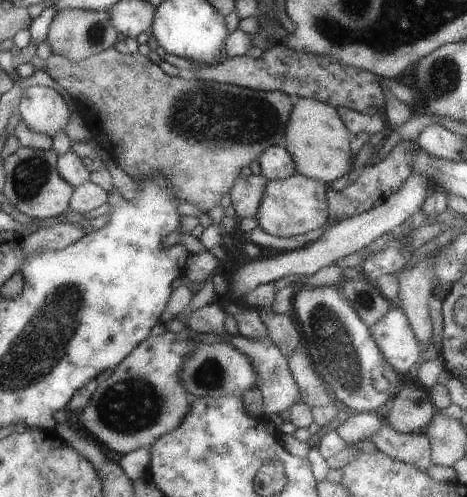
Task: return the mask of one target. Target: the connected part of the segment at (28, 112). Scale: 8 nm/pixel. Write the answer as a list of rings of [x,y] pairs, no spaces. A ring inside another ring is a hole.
[[[48,86],[30,87],[24,94],[20,110],[28,128],[52,137],[60,132],[66,133],[72,122],[73,111],[64,96]]]

